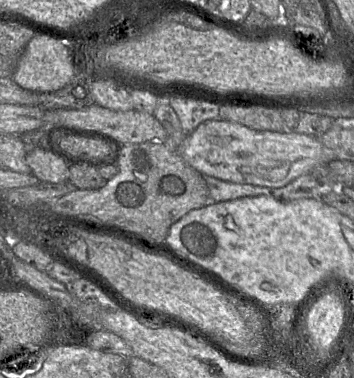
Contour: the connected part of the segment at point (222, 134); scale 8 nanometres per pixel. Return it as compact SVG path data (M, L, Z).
M223 119L201 123L191 134L186 135L176 150L204 176L268 188L282 188L310 173L316 166L327 166L334 160L333 150L326 148L317 137L294 131L257 131Z

